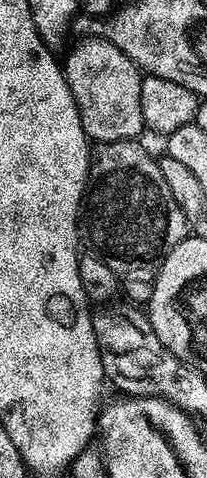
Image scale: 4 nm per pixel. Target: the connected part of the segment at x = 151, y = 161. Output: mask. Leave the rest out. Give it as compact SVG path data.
M137 139L117 140L99 143L93 149L84 197L84 236L94 247L93 255L99 256L104 266L118 275L119 281L130 283L127 288L125 285L124 292L134 300L145 301L147 285L157 276L166 255L186 239L188 229L180 206L176 206L176 198L172 198L172 190L168 190L168 182L164 182L158 160L150 157L138 143Z

